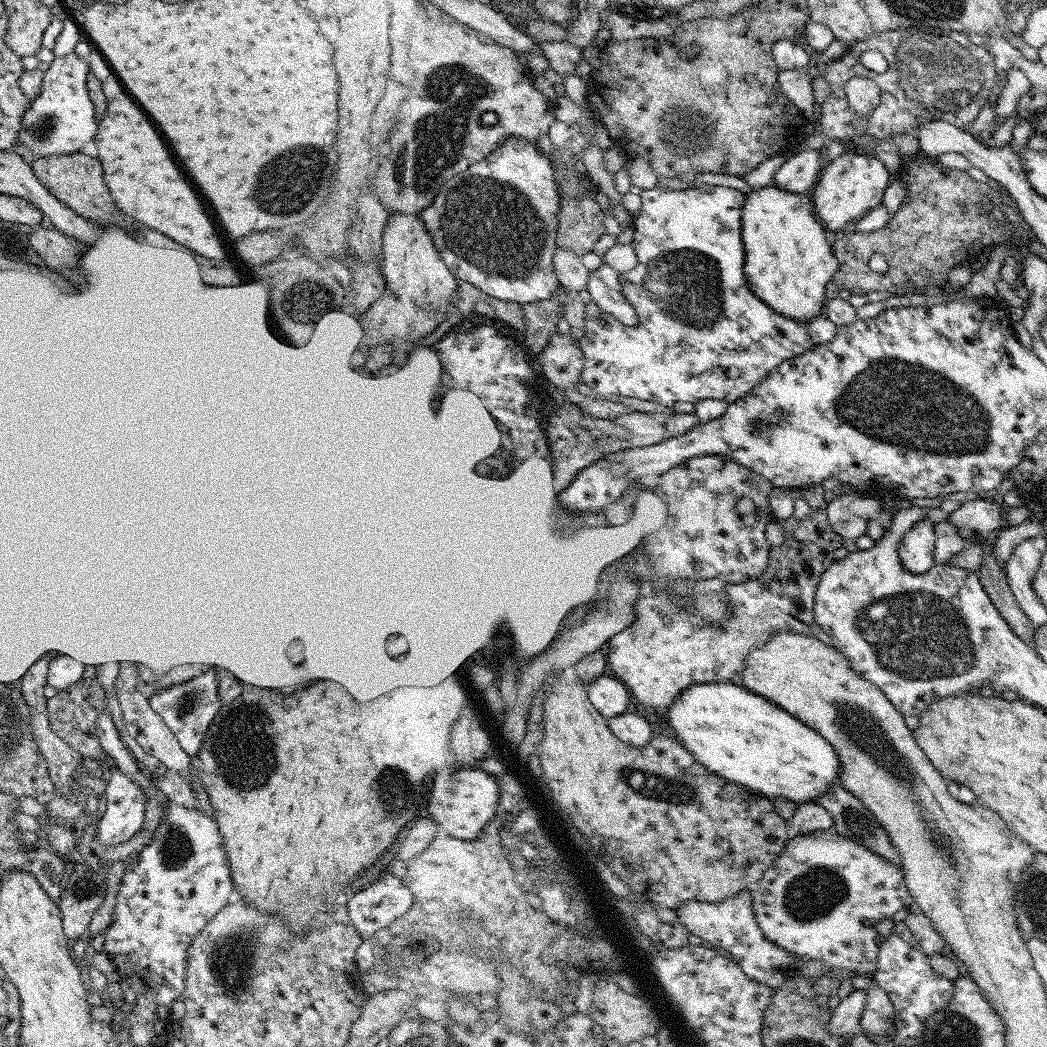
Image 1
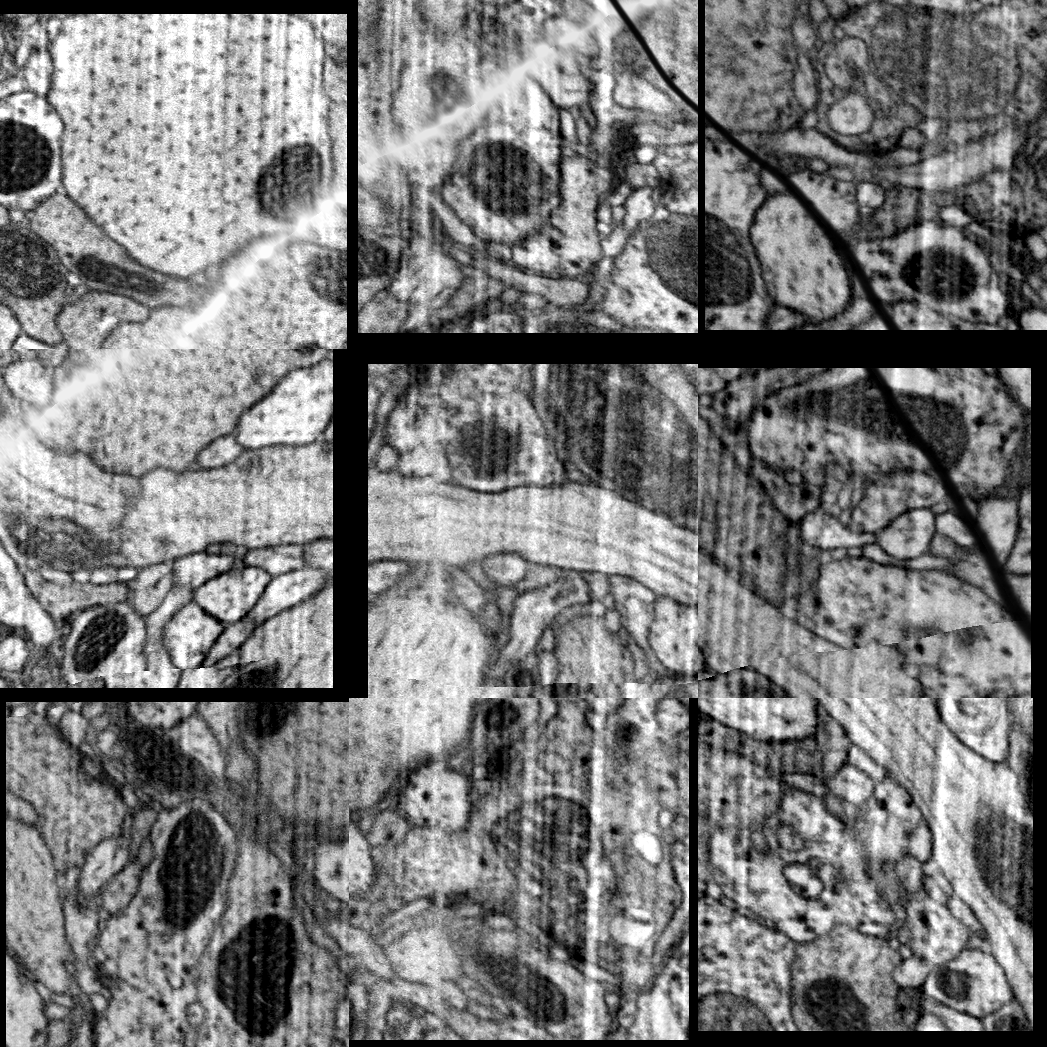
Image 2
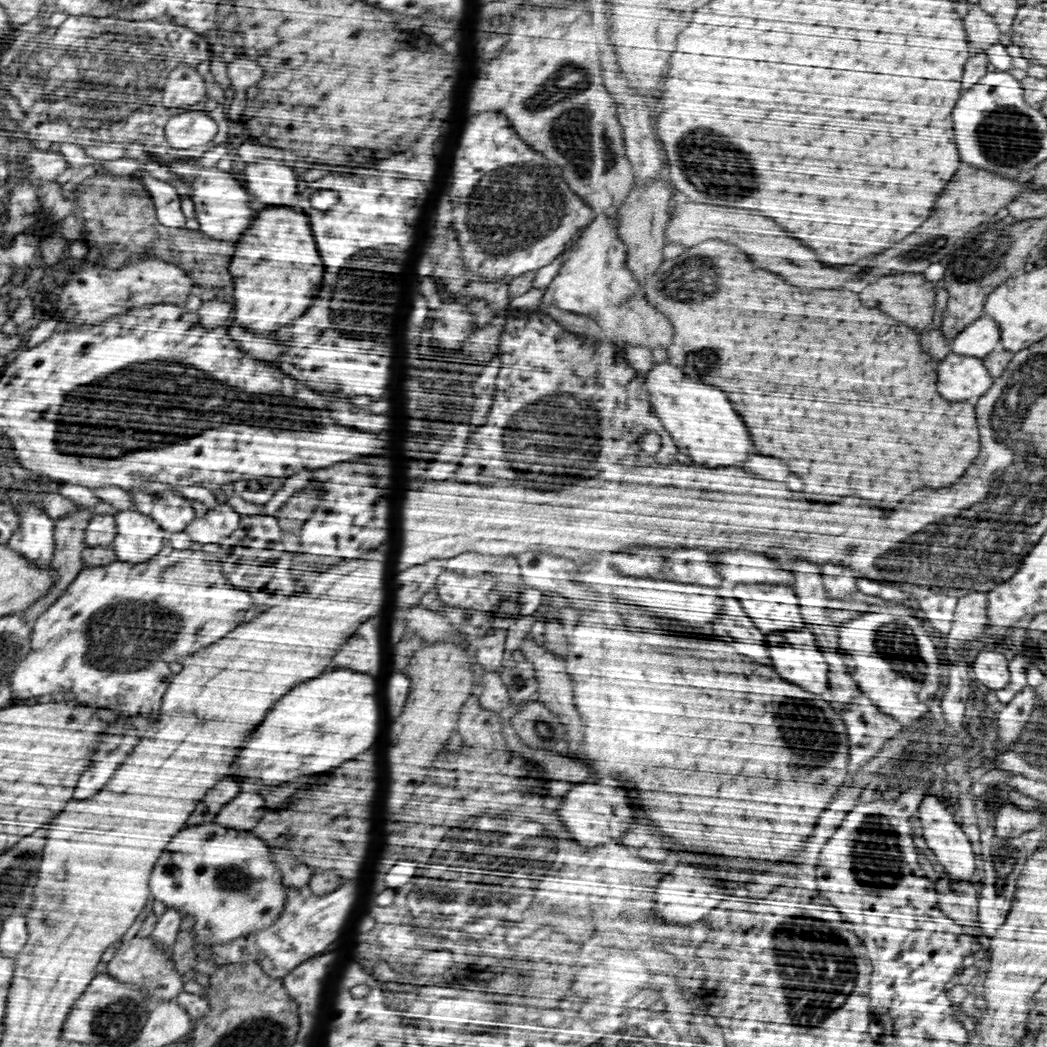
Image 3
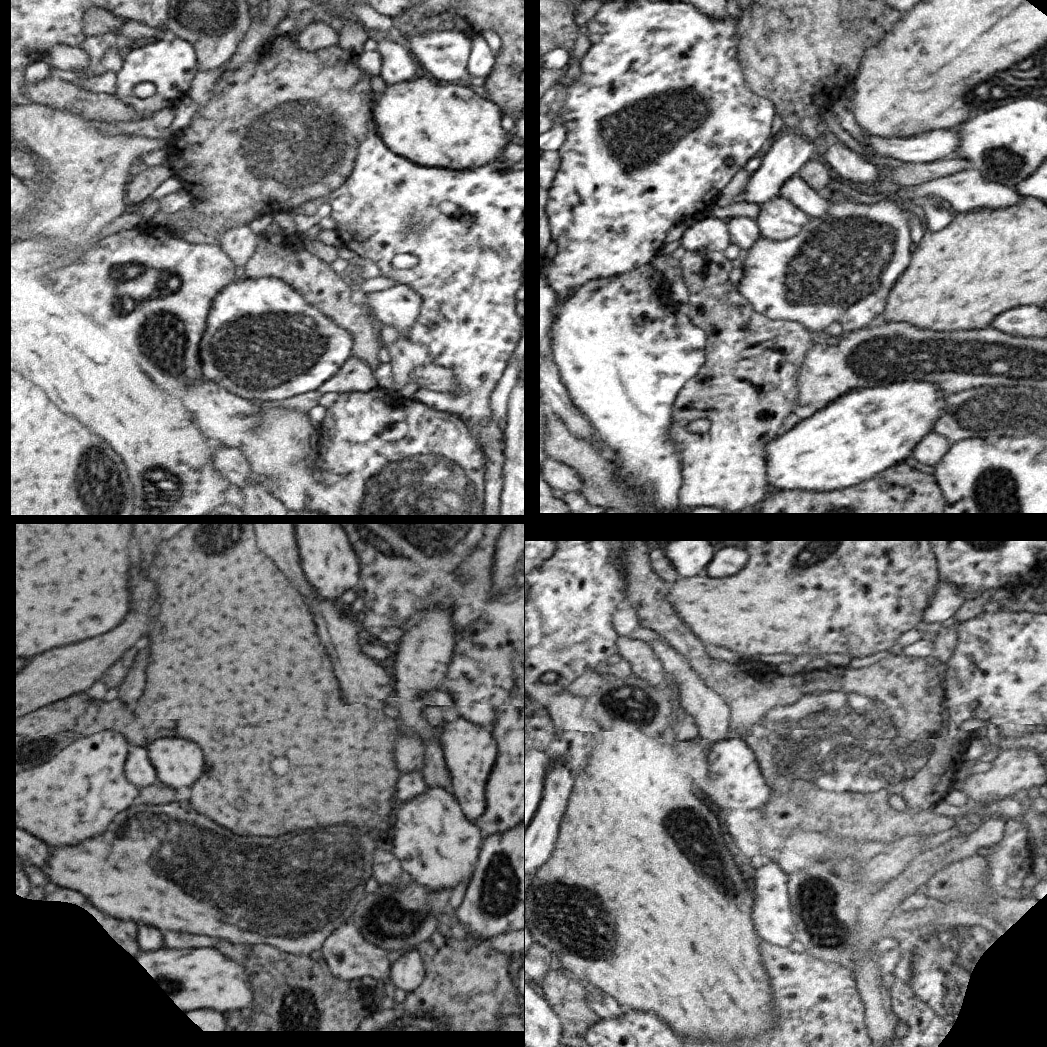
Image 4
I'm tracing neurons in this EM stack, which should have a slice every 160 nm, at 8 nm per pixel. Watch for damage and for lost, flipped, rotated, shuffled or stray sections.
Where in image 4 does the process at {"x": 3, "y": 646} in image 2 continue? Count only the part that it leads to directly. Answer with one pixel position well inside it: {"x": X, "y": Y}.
{"x": 407, "y": 973}

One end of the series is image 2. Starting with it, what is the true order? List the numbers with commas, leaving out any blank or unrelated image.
2, 3, 1, 4

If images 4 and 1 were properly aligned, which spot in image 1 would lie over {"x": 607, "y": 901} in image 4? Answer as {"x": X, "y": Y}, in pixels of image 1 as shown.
{"x": 285, "y": 782}

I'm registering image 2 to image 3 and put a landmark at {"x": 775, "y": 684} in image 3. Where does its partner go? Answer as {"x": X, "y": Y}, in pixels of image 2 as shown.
{"x": 271, "y": 667}

